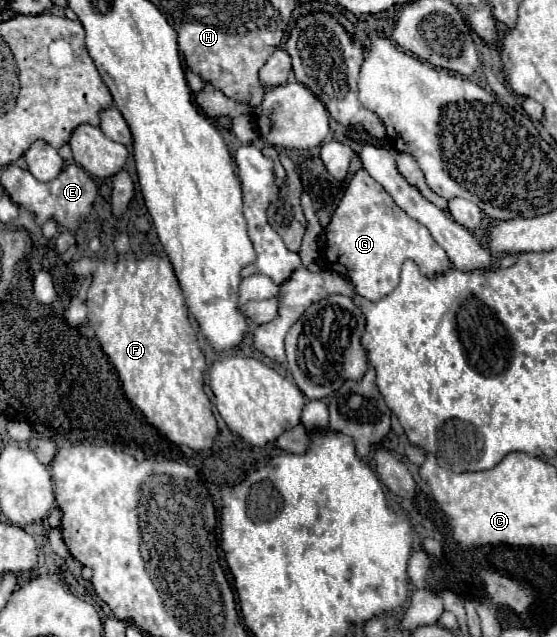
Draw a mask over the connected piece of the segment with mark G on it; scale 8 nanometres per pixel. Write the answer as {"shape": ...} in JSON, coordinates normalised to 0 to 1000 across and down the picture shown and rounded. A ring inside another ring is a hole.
{"shape":[[[646,265],[632,278],[610,322],[596,338],[592,359],[585,363],[582,413],[592,419],[592,425],[625,435],[643,463],[675,473],[711,454],[718,422],[729,407],[743,410],[768,438],[779,438],[808,422],[804,400],[779,378],[768,359],[715,328],[686,290]]]}

